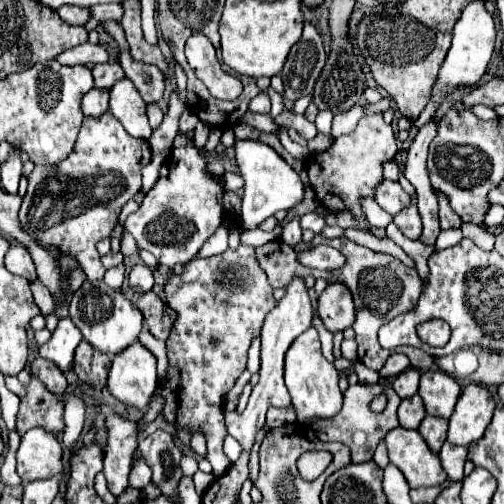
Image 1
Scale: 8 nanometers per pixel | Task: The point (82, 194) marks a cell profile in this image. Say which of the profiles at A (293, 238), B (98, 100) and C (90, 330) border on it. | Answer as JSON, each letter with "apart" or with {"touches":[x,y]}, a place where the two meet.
{"A":"apart","B":{"touches":[96,116]},"C":{"touches":[94,281]}}

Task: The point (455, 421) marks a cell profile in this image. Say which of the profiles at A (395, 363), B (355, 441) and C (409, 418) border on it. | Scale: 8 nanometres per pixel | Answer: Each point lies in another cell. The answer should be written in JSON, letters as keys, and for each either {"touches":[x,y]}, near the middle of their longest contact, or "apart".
{"A":"apart","B":"apart","C":"apart"}

